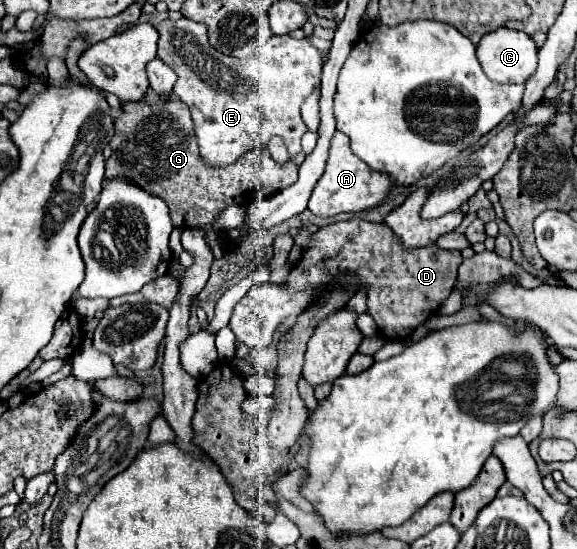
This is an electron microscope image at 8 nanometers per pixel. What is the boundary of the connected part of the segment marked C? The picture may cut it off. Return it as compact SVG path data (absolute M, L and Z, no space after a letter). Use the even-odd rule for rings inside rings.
M507 26L487 32L477 44L477 58L483 66L483 72L493 82L499 82L499 84L525 84L529 76L537 70L537 52L539 48L529 34L521 30L511 30Z

